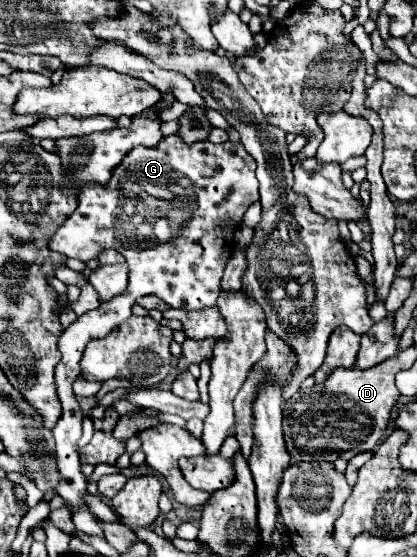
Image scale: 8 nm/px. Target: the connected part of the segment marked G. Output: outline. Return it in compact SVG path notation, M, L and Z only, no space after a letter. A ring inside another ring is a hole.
M178 135L164 137L156 149L132 149L112 171L108 185L80 185L76 211L60 225L56 237L50 241L50 249L80 261L96 259L104 249L116 249L124 255L130 269L126 291L78 317L58 341L62 359L56 367L56 385L62 415L54 427L60 467L60 485L56 493L68 503L76 531L84 535L104 539L98 517L84 503L88 479L82 473L80 453L76 451L76 441L82 437L84 413L72 383L78 377L76 373L80 373L78 363L84 347L88 341L102 339L116 329L116 325L122 325L132 315L136 299L144 295L156 295L172 309L186 311L200 311L216 305L216 297L220 297L220 279L234 251L234 231L242 223L246 209L260 199L254 171L256 161L252 161L252 155L240 143L226 141L214 145L210 141L198 141L186 145ZM170 211L186 213L186 217L170 217L172 229L186 223L186 239L174 237L160 241L154 235L156 217L168 217Z

